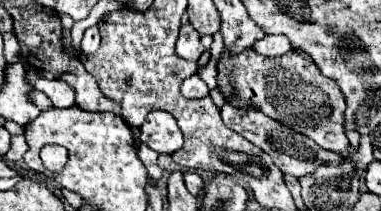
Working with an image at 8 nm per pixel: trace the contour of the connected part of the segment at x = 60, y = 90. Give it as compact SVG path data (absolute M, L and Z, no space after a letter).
M28 68L28 79L38 91L44 91L50 97L54 107L70 107L76 103L76 93L66 85L66 81L48 81L44 77L38 77L31 68Z

